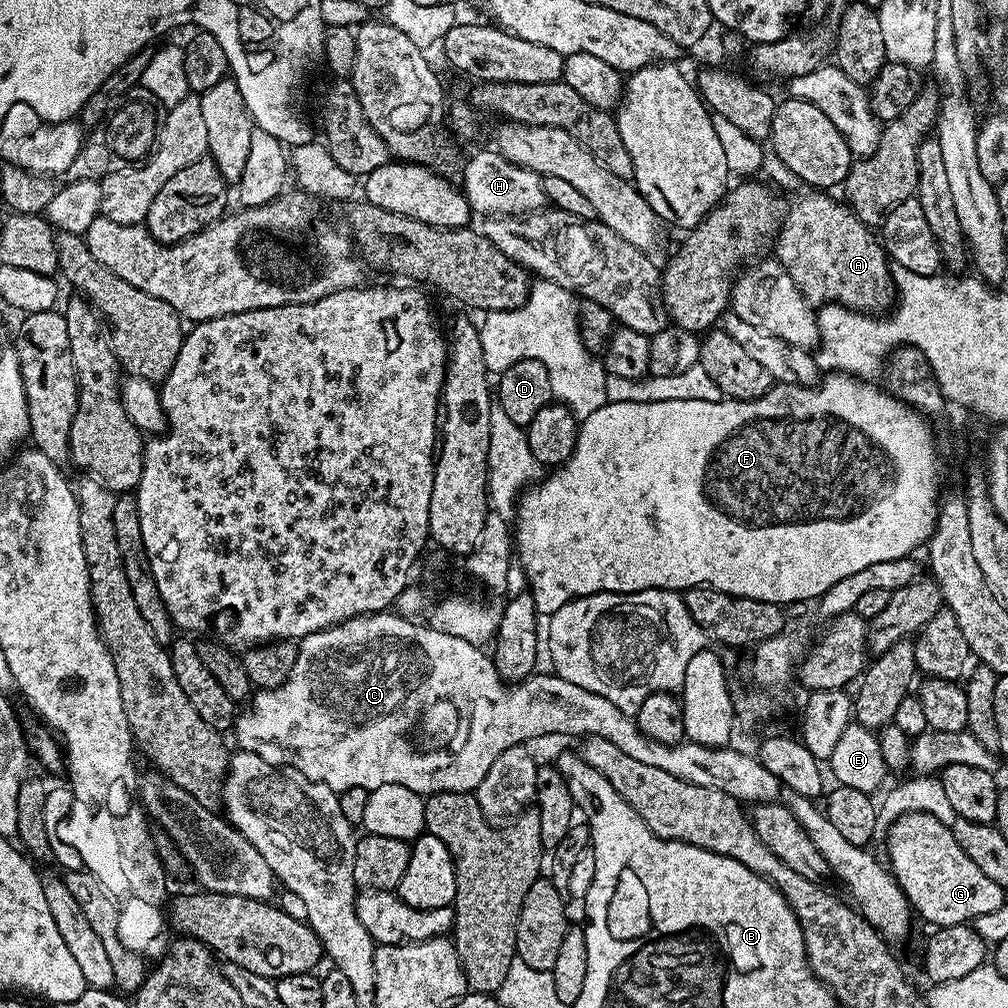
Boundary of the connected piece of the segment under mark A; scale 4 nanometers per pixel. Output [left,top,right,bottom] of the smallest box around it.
[774,190,898,314]

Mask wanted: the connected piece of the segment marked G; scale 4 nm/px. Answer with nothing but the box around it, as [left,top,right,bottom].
[886,813,1006,928]

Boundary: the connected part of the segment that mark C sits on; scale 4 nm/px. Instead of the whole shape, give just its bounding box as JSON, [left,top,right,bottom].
[234,610,782,806]

